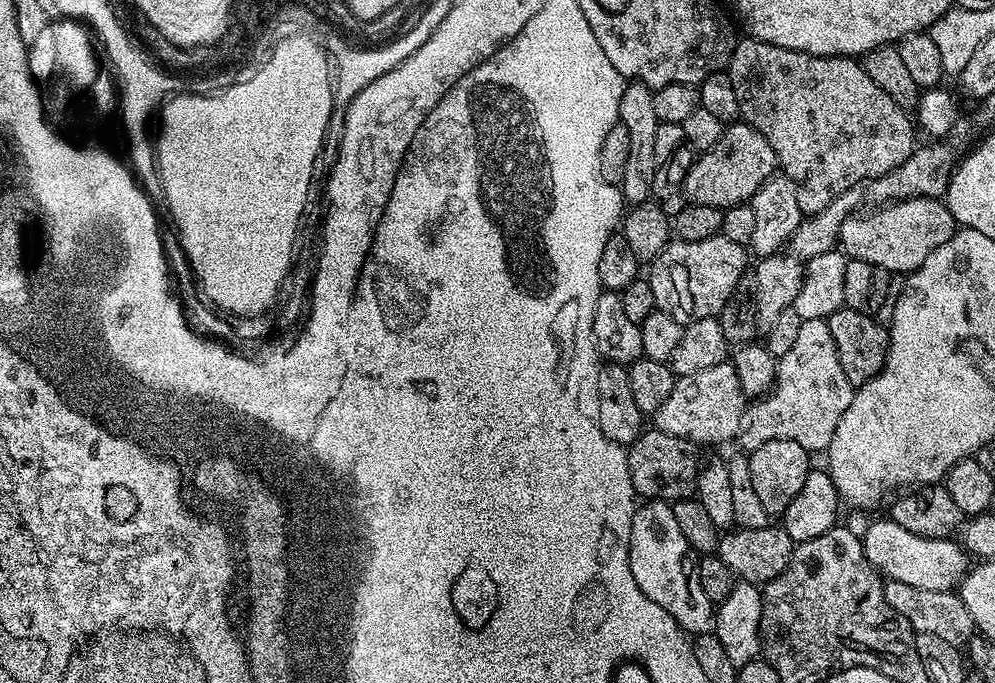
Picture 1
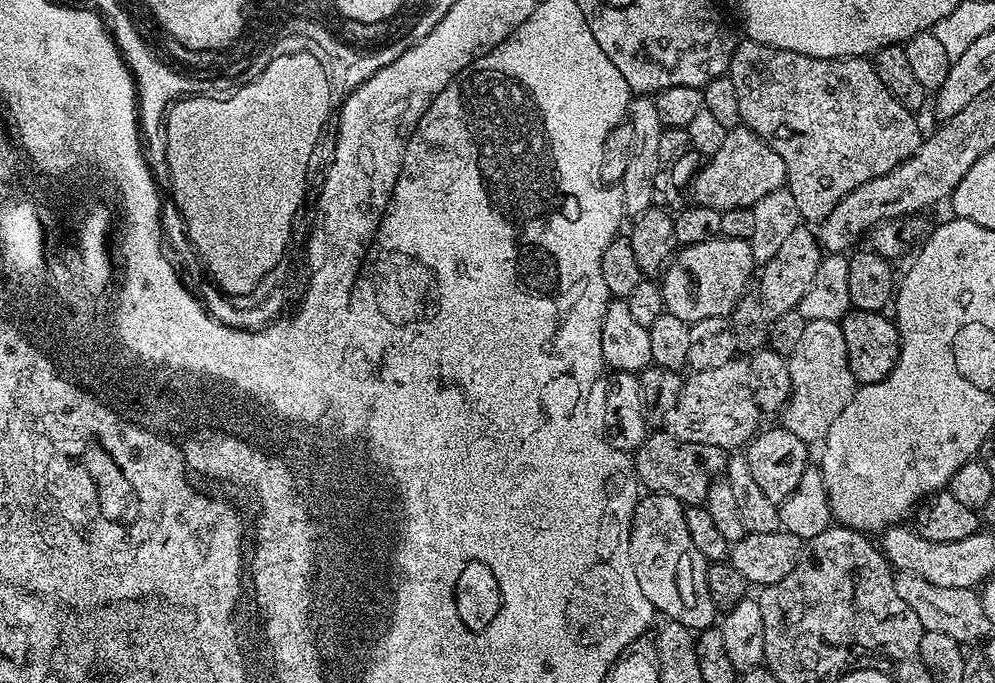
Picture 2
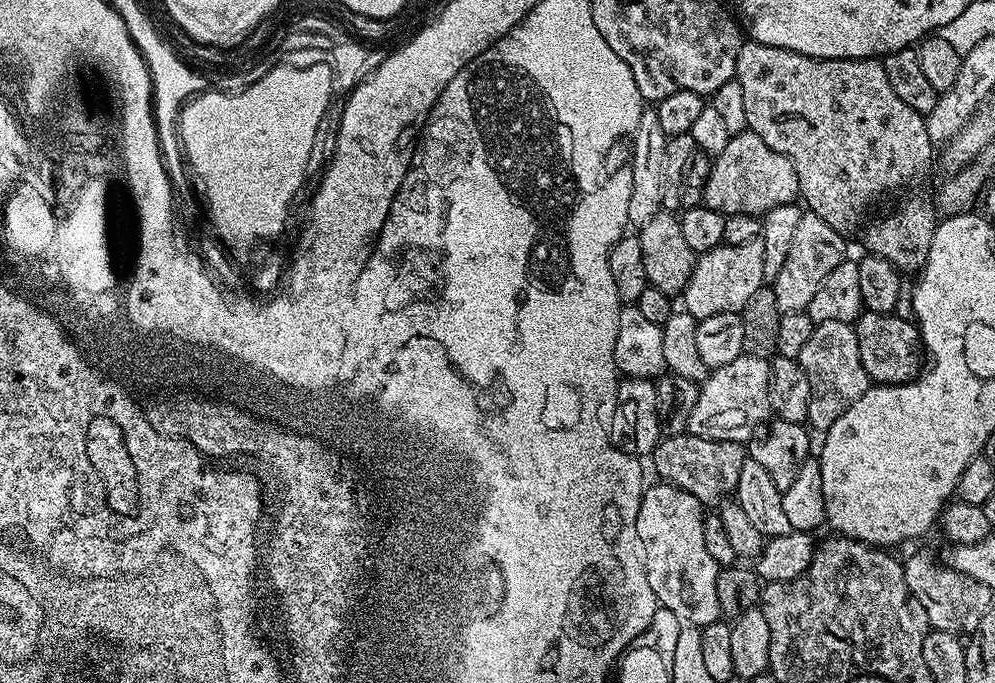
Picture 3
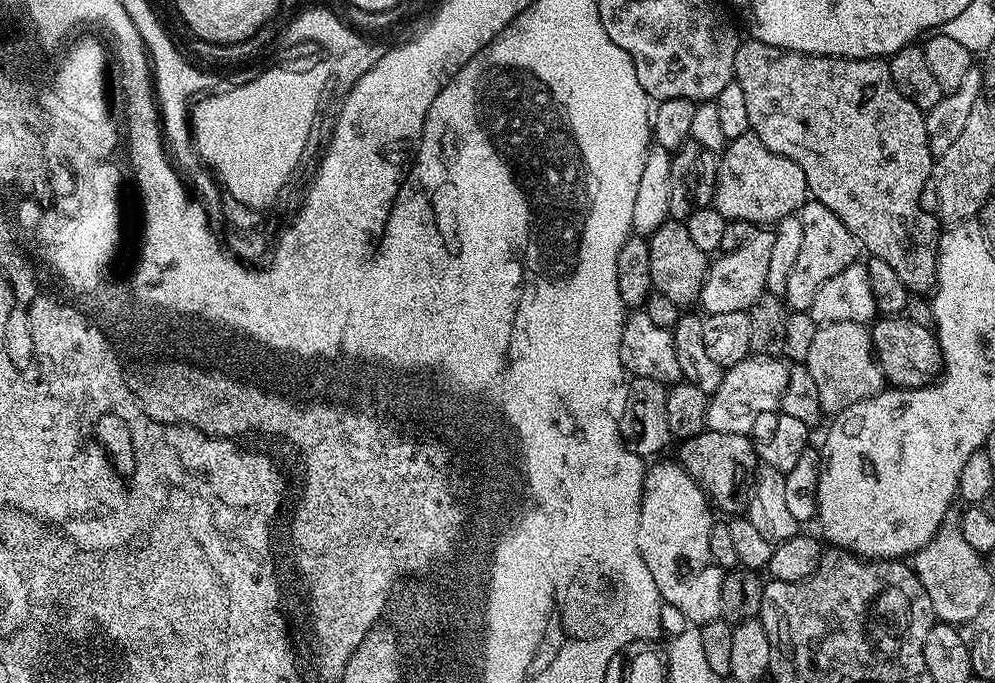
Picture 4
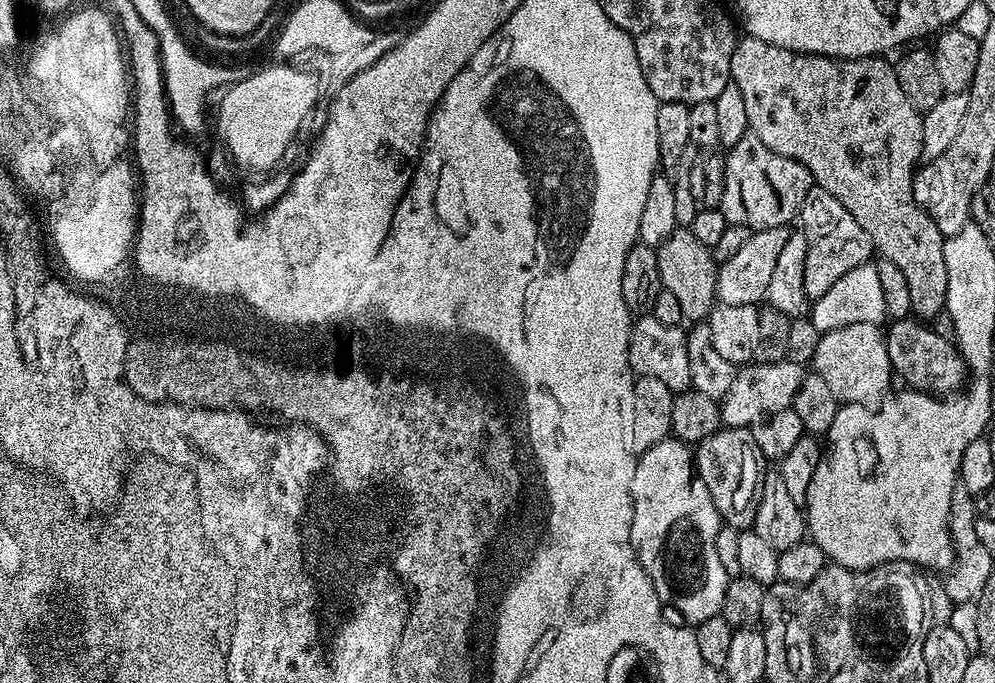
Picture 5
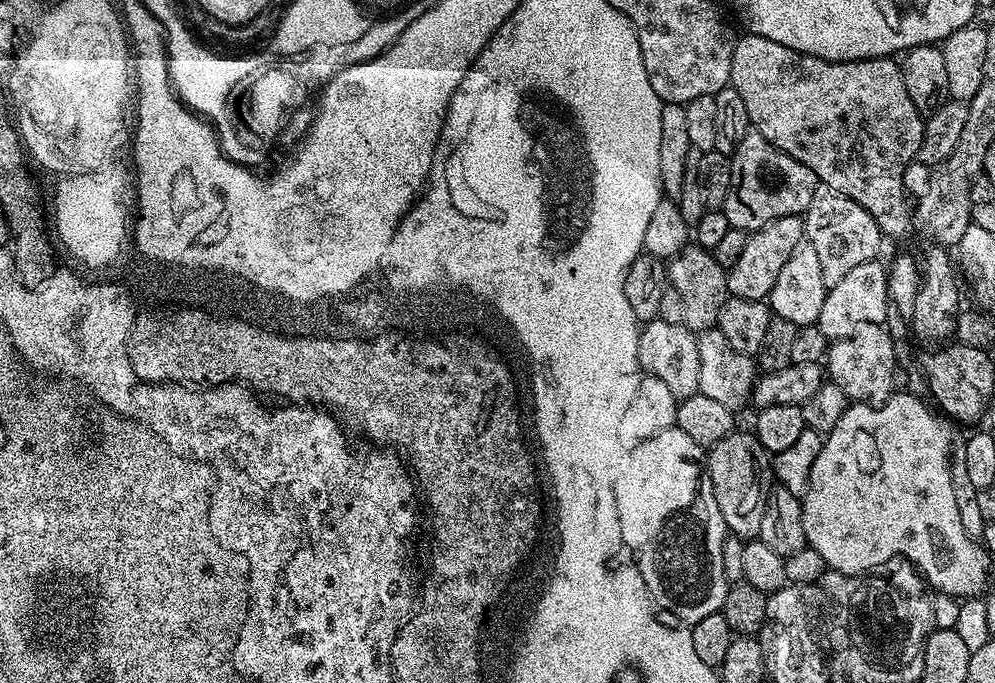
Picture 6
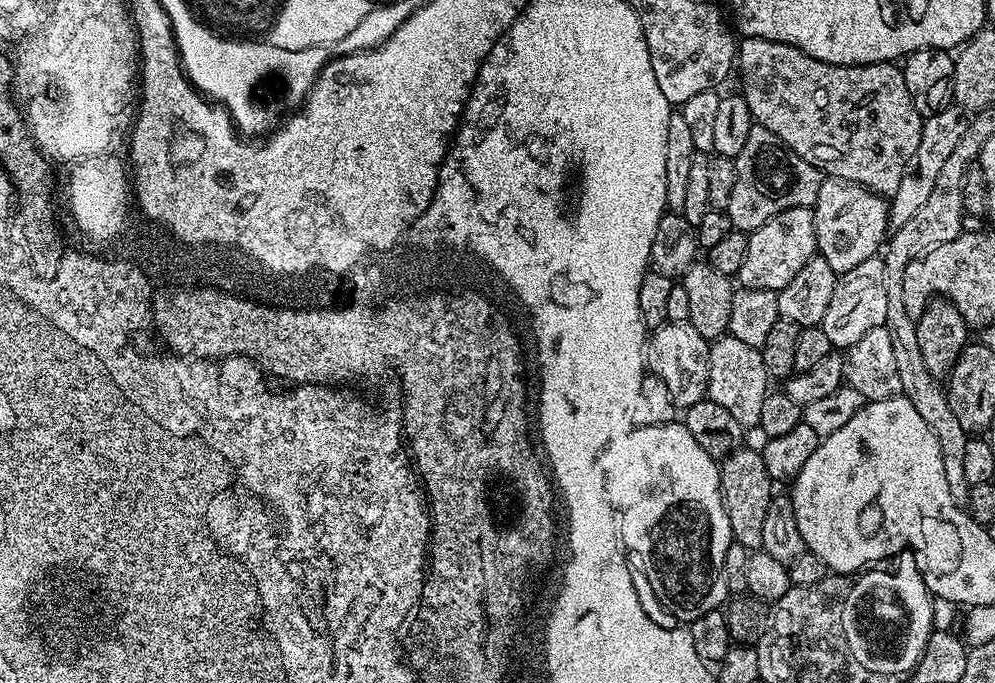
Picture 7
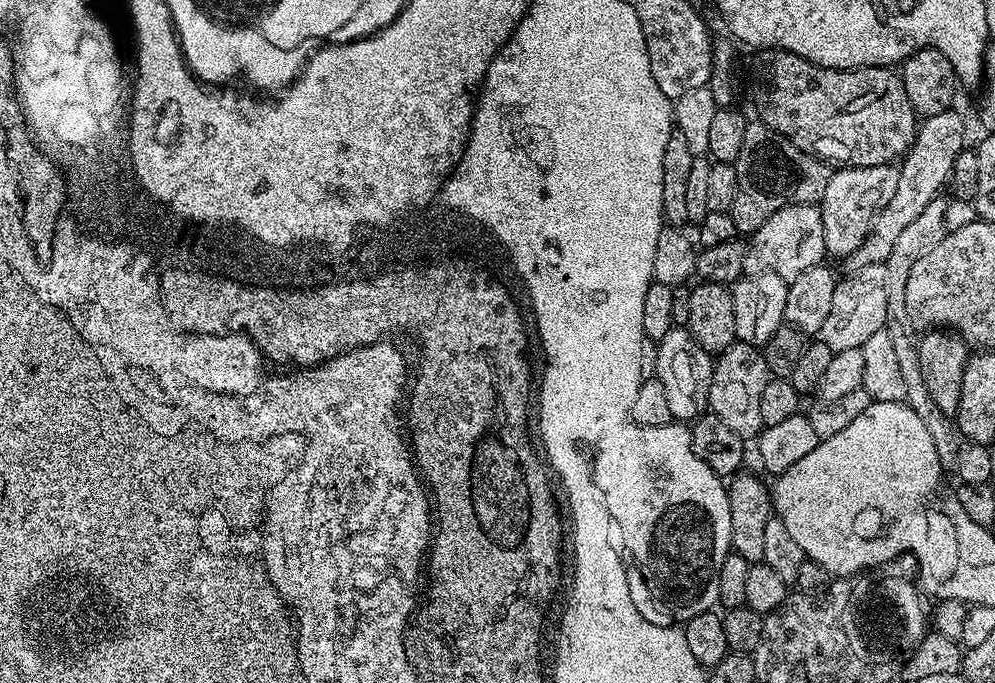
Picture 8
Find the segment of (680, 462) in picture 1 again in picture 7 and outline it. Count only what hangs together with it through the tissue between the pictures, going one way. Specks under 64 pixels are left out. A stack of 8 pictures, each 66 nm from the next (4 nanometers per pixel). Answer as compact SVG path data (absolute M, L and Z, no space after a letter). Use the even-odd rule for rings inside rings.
M741 446L730 455L719 461L720 493L726 510L726 518L730 518L732 535L735 543L746 546L750 550L760 548L762 542L762 525L766 519L766 510L774 495L772 476L768 473L768 464L749 446Z

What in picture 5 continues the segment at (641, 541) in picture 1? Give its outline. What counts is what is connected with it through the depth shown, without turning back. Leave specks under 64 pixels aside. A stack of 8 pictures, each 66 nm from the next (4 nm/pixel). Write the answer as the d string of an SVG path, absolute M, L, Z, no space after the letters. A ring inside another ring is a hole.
M669 438L650 446L650 450L641 453L635 462L636 469L630 477L631 546L636 556L642 558L642 570L646 570L661 605L669 609L672 607L681 616L681 621L692 626L697 626L711 616L719 616L722 598L730 579L722 570L722 562L718 562L718 553L714 550L714 538L722 521L710 498L710 490L706 490L706 482L702 482L702 478L696 474L693 449L682 440Z

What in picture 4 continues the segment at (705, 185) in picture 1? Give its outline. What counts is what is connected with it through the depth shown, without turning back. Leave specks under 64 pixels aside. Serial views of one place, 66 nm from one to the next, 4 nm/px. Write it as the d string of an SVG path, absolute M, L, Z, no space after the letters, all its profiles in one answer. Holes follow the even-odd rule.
M749 131L742 138L727 141L720 156L714 206L727 220L745 220L757 226L775 226L788 216L794 216L810 193L806 174L790 158L778 154Z

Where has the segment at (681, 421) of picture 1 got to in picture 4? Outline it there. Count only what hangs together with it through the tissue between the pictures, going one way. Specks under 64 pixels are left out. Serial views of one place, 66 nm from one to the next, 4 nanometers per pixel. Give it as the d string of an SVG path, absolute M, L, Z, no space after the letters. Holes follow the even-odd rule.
M749 354L742 362L725 371L718 390L708 397L707 427L722 434L748 434L757 412L775 412L786 390L789 365L775 356Z

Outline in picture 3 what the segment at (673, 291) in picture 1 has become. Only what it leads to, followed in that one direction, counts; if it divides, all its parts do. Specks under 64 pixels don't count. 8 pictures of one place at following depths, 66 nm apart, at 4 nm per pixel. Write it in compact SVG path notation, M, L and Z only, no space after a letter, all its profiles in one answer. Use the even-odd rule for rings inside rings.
M757 238L741 244L723 243L714 250L697 255L696 265L682 293L682 308L698 322L714 314L740 312L765 284L763 239Z

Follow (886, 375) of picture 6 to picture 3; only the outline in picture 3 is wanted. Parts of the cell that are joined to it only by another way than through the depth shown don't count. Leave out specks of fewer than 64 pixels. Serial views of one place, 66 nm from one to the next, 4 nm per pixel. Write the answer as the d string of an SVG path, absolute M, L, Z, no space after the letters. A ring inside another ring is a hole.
M822 322L816 324L810 334L810 342L806 342L806 346L802 346L802 354L798 359L800 365L804 367L806 378L810 378L810 394L812 397L810 398L807 423L813 429L816 427L820 428L819 430L827 430L847 408L854 402L858 402L858 398L862 398L862 394L870 386L868 375L862 366L862 354L858 352L856 329L852 324L846 322Z

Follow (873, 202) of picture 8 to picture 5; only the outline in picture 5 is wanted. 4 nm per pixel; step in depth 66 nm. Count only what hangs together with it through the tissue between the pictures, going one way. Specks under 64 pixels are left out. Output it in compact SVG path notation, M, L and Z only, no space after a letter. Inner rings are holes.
M813 186L810 194L806 194L806 202L799 210L798 220L804 223L802 231L808 247L804 292L809 301L815 302L822 298L822 294L826 294L826 290L830 290L830 286L842 278L842 274L850 274L854 266L862 266L873 259L872 239L858 224L854 214L850 214L850 210L846 210L846 206L834 198L834 194Z

